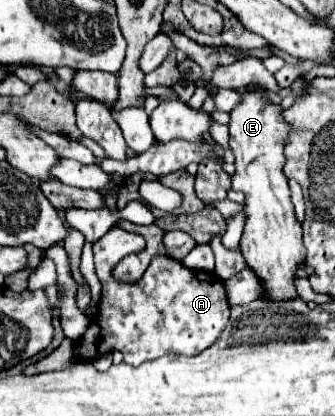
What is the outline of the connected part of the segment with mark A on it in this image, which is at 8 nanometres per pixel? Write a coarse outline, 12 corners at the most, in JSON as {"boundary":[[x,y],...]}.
{"boundary":[[144,238],[92,248],[102,298],[76,358],[140,366],[196,356],[230,304],[214,272],[158,254],[138,282],[110,274]]}

